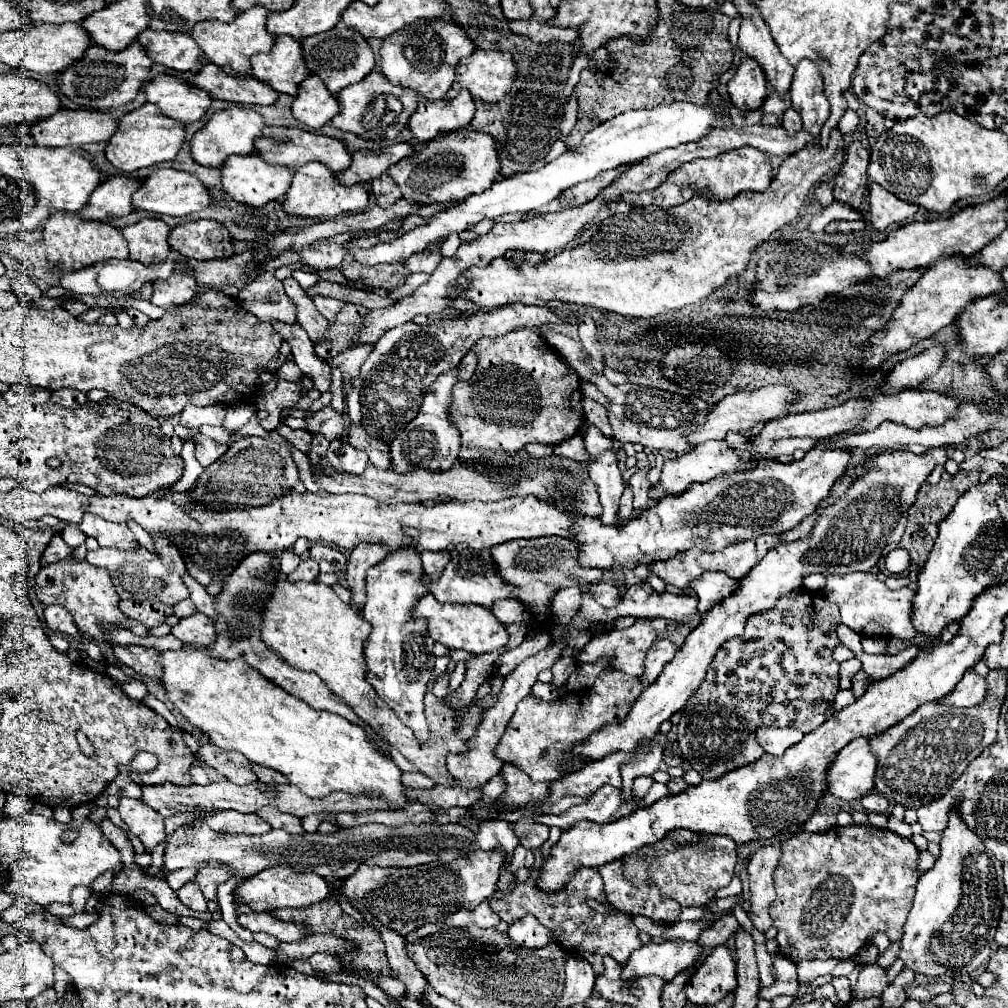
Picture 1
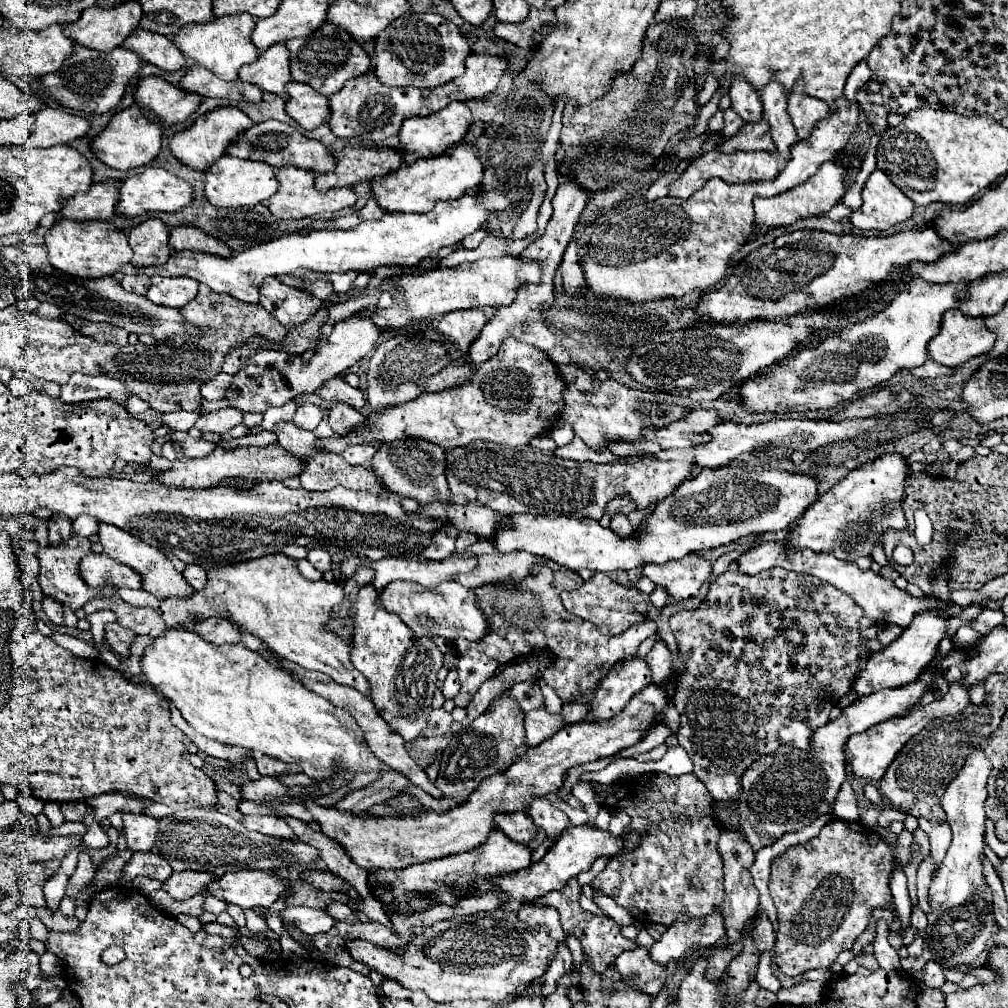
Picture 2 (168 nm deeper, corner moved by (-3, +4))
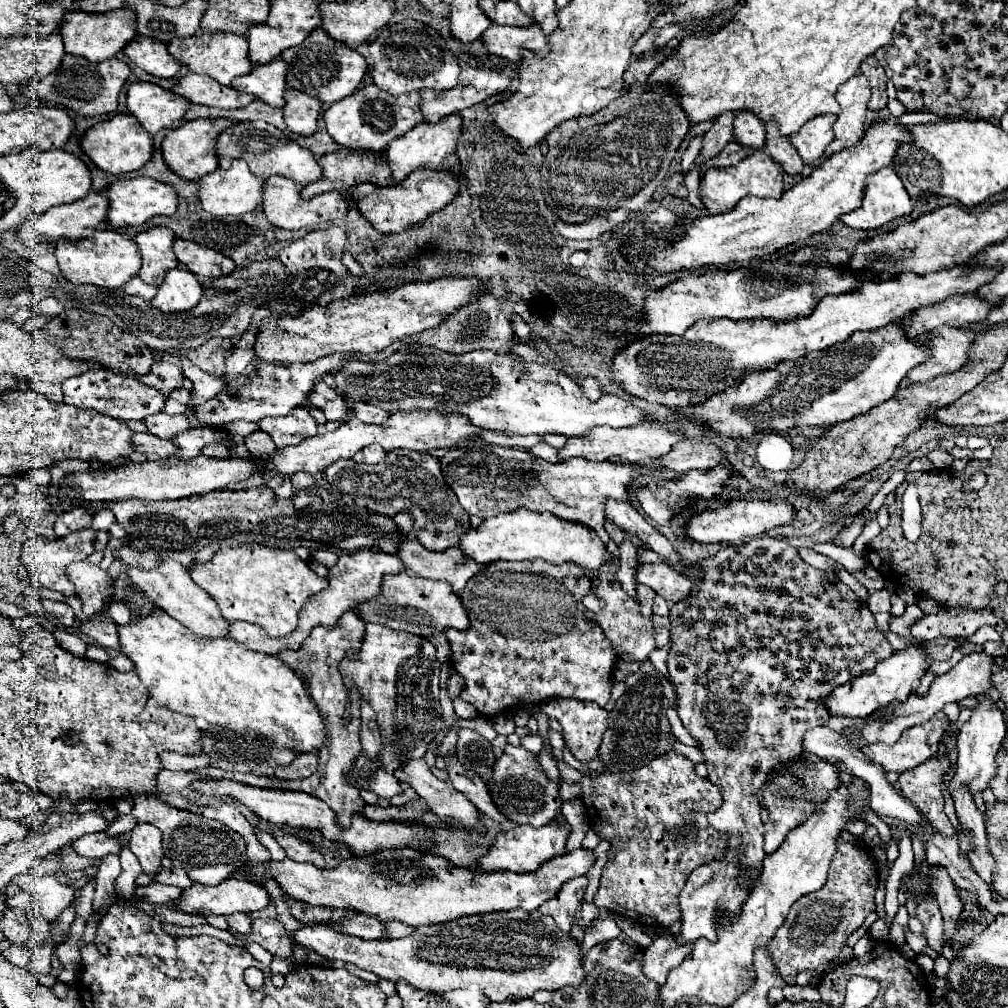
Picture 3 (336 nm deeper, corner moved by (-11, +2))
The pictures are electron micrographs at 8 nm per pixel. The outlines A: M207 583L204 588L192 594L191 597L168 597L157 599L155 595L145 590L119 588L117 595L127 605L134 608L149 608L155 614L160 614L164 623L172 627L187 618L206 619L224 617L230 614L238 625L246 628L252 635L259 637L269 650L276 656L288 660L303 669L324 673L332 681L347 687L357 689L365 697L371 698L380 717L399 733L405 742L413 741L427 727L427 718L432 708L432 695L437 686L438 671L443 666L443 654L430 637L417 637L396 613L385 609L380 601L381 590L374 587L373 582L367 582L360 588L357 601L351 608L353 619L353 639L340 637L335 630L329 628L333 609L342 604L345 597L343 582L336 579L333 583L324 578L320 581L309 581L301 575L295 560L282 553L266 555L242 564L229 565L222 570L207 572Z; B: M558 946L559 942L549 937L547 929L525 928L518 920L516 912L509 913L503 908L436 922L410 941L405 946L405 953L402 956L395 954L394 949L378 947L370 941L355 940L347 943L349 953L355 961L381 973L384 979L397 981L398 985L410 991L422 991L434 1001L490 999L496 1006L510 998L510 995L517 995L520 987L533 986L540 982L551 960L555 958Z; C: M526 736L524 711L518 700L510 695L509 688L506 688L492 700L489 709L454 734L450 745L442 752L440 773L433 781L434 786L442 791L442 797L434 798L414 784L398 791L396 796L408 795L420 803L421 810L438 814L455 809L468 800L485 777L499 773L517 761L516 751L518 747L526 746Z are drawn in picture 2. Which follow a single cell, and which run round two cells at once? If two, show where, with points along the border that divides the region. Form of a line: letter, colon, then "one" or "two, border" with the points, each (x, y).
A: two, border (353, 639), (350, 651), (351, 664), (367, 680), (371, 697)
B: one
C: one

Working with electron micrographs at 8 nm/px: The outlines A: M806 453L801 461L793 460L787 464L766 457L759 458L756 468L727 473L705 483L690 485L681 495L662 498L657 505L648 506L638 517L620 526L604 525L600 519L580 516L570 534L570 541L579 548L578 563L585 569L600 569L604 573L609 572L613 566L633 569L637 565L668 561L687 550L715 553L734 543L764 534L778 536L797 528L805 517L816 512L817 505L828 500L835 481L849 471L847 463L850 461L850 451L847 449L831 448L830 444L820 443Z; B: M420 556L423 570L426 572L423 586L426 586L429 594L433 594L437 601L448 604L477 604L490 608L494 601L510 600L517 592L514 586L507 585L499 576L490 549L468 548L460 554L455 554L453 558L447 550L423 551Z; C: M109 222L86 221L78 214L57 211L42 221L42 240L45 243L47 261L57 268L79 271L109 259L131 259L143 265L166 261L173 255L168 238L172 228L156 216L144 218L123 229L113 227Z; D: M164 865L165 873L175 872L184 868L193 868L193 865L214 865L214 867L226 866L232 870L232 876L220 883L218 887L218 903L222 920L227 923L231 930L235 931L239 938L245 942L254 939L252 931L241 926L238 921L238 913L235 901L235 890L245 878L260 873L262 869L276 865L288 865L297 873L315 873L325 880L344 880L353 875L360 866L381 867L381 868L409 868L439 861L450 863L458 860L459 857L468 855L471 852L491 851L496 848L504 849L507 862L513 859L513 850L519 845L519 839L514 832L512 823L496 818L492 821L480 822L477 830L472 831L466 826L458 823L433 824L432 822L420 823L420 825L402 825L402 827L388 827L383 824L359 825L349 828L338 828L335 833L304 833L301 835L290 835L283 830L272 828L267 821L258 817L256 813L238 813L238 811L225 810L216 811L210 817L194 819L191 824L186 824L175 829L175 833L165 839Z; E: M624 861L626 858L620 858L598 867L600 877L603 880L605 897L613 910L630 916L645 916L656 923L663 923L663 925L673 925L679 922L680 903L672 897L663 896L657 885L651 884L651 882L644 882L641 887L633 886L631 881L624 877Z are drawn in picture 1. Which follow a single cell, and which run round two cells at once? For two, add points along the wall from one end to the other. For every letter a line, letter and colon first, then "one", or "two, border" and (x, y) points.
A: one
B: two, border (450, 557), (437, 577), (434, 579), (428, 575), (426, 576)
C: two, border (120, 230), (128, 248), (128, 257)
D: two, border (193, 823), (203, 821), (215, 831), (229, 833), (262, 834), (272, 828)
E: one

